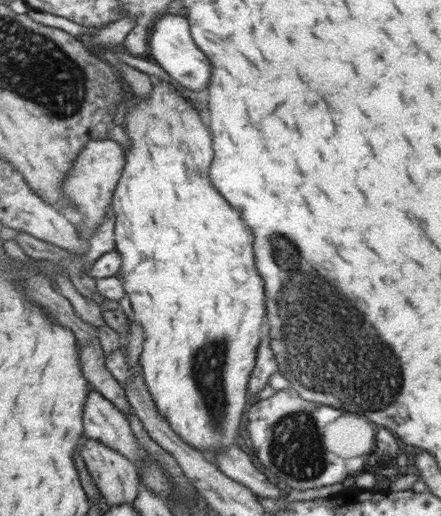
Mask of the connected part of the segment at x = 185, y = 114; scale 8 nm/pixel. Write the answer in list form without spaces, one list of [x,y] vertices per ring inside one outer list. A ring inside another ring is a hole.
[[[153,78],[152,80],[152,91],[150,91],[150,95],[148,95],[148,99],[146,97],[137,97],[138,102],[134,107],[132,107],[124,117],[123,128],[130,139],[130,143],[125,145],[125,157],[126,157],[126,165],[124,165],[124,169],[122,170],[120,179],[118,180],[113,200],[110,205],[114,209],[114,217],[115,217],[115,229],[114,229],[114,241],[116,241],[115,250],[120,253],[122,258],[121,265],[121,273],[122,279],[124,279],[124,289],[127,292],[127,302],[129,313],[139,322],[144,330],[144,347],[143,353],[140,354],[139,360],[137,361],[142,368],[142,373],[144,376],[145,384],[147,385],[148,391],[158,408],[159,414],[166,419],[166,421],[170,424],[170,427],[175,431],[176,434],[179,435],[186,443],[189,443],[192,447],[200,450],[204,455],[208,453],[208,455],[212,455],[216,450],[221,450],[223,447],[228,446],[237,446],[235,443],[236,436],[238,435],[238,427],[240,427],[240,423],[242,423],[242,415],[244,415],[244,411],[246,411],[246,391],[249,391],[248,384],[251,373],[254,369],[254,361],[257,358],[258,345],[260,345],[260,341],[262,341],[263,335],[265,331],[262,331],[262,337],[260,337],[260,327],[264,329],[264,325],[266,323],[266,312],[265,312],[265,281],[262,279],[262,276],[259,274],[259,271],[256,267],[255,262],[255,253],[253,252],[253,237],[251,231],[247,228],[245,221],[242,219],[240,210],[237,207],[228,203],[220,192],[213,186],[213,183],[209,178],[209,169],[212,166],[212,161],[214,159],[213,149],[212,149],[212,138],[211,138],[211,130],[205,119],[203,118],[202,113],[200,113],[199,109],[188,100],[184,99],[176,89],[172,86],[172,84],[165,82],[164,80],[158,80],[157,78]]]

